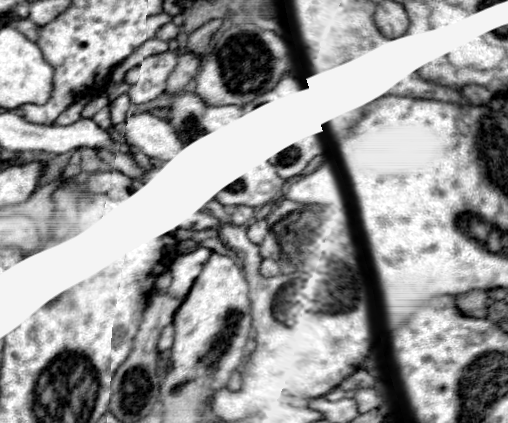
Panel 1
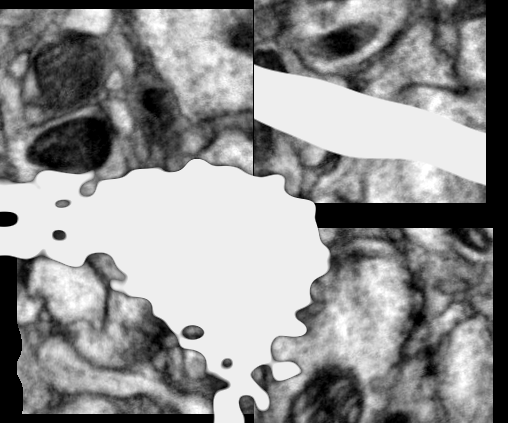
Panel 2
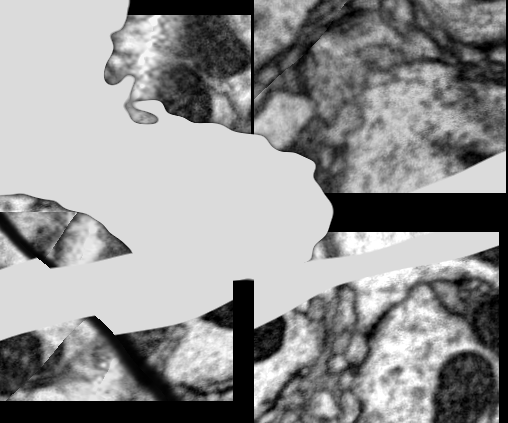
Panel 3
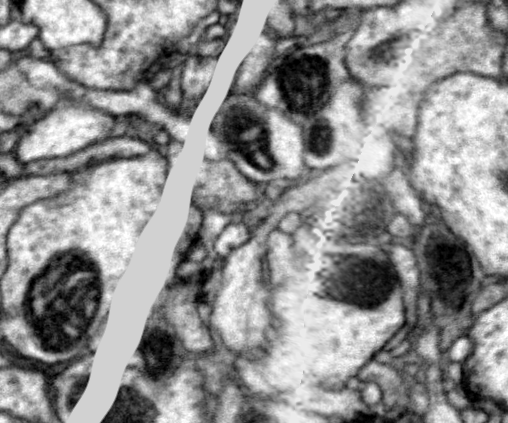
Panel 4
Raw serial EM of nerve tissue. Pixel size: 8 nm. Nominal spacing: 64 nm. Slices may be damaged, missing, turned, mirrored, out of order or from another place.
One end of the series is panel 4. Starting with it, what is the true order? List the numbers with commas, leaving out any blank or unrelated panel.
4, 2, 1, 3

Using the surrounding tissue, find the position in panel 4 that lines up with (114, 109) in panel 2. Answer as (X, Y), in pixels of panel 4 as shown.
(399, 256)

